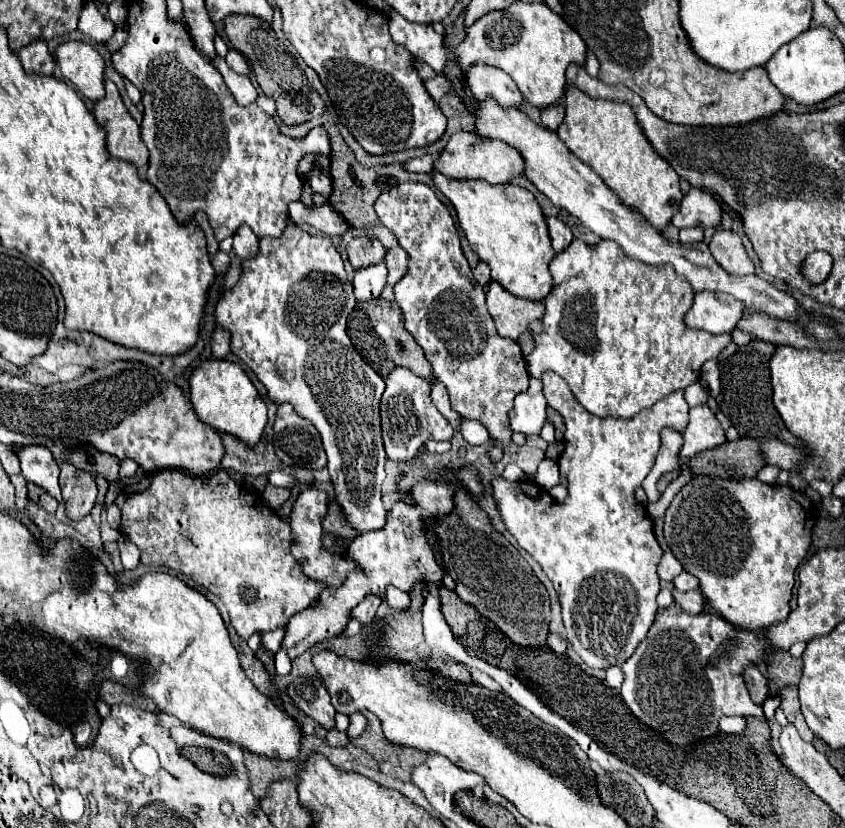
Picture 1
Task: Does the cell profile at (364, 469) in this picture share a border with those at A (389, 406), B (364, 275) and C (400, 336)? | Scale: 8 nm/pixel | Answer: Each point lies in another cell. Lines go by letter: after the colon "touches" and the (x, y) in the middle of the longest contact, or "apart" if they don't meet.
A: touches (380, 420)
B: touches (352, 289)
C: touches (357, 347)

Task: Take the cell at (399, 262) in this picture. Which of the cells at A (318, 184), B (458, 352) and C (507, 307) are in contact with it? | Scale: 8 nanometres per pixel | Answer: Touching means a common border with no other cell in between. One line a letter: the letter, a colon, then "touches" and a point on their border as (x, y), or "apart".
A: apart
B: touches (405, 267)
C: apart

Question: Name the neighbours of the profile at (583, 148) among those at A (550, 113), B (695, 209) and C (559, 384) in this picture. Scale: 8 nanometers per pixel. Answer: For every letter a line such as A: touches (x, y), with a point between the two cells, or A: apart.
A: touches (563, 116)
B: touches (678, 210)
C: apart

